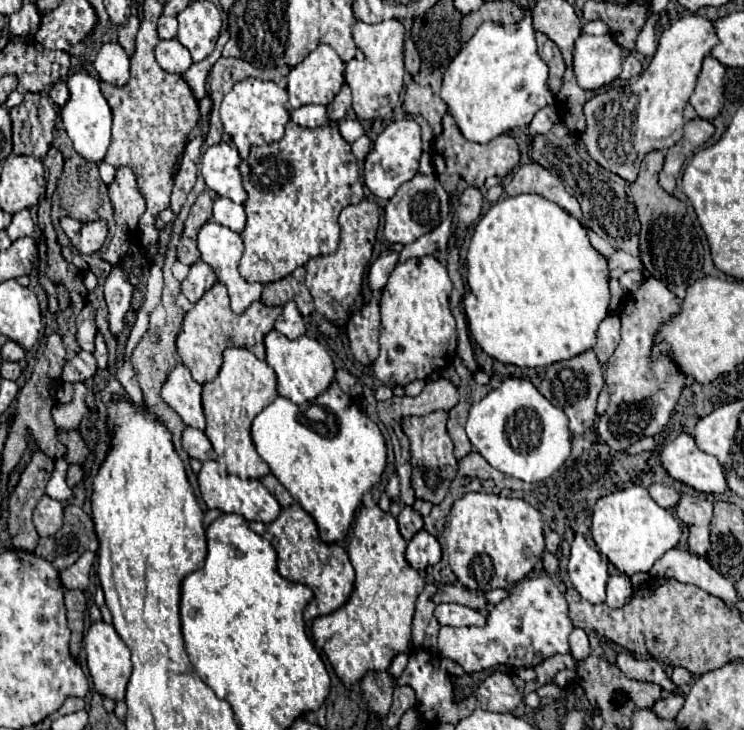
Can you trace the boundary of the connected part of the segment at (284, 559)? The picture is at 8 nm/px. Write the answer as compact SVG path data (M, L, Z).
M298 504L284 508L280 516L270 524L250 522L250 528L256 534L270 540L270 544L274 546L278 554L278 572L286 580L304 584L314 592L314 600L308 604L304 612L306 622L312 622L318 616L330 614L338 610L342 604L346 604L354 588L354 568L350 564L350 558L340 544L324 544L320 540L314 518L308 512L304 512Z

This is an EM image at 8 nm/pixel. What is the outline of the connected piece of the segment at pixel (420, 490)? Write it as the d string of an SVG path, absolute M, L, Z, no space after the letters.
M436 410L426 416L410 416L402 420L402 430L410 440L411 482L416 490L416 498L432 504L440 504L444 500L458 472L458 462L452 454L452 440L446 432L446 420L448 414L444 410Z

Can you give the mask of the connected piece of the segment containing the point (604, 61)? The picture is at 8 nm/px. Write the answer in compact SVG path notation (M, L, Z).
M610 34L586 36L576 40L574 74L584 90L596 90L618 78L622 70L622 48Z

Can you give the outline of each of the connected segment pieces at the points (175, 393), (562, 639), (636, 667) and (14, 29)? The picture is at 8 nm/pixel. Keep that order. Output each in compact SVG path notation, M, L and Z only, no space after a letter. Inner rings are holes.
M178 364L162 386L162 398L182 416L184 424L190 428L204 430L206 418L202 408L202 386L194 382L190 370L184 364Z
M548 576L526 578L524 582L514 584L510 588L510 596L490 610L484 628L440 628L438 652L440 656L458 662L468 674L492 668L494 664L528 668L554 654L568 654L568 636L572 628L566 598L554 580Z
M620 652L616 656L616 666L634 680L642 680L642 682L654 682L658 686L662 686L668 692L676 692L676 686L672 684L672 680L666 676L662 664L654 658L648 660L638 660L628 652Z
M24 2L22 10L10 16L10 34L14 36L34 36L40 26L40 14L34 4Z

